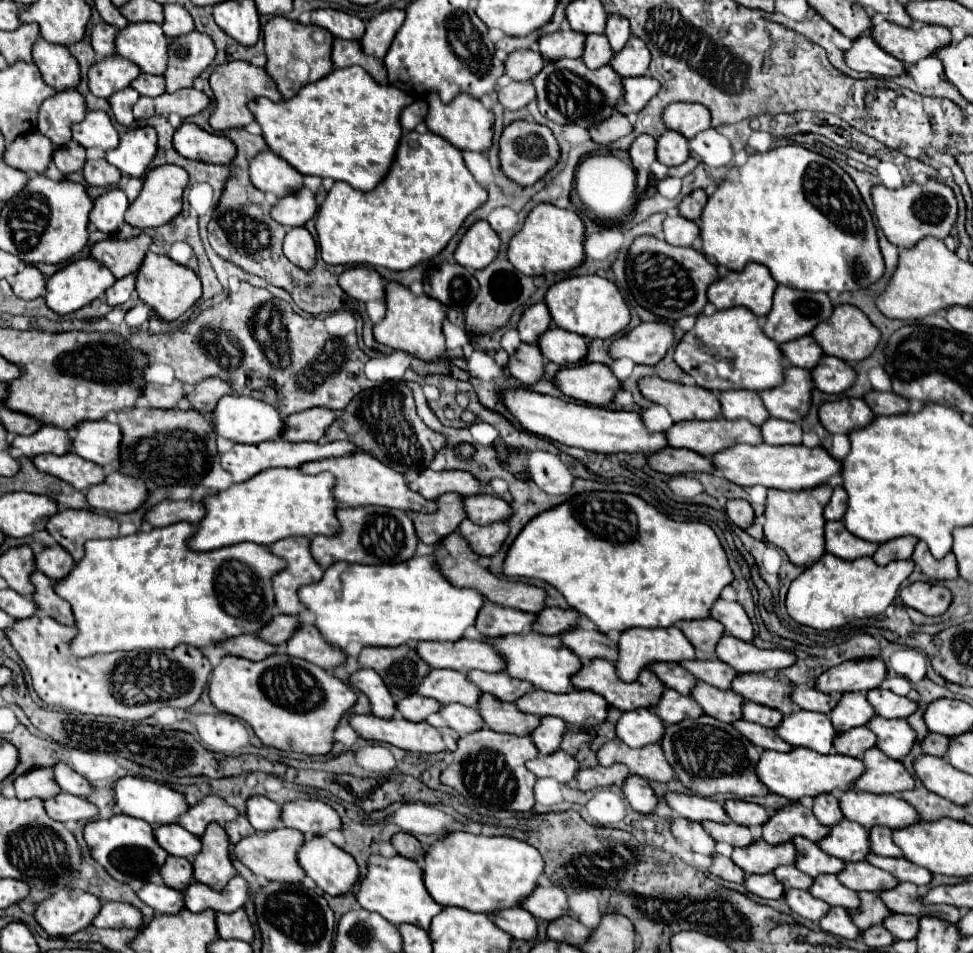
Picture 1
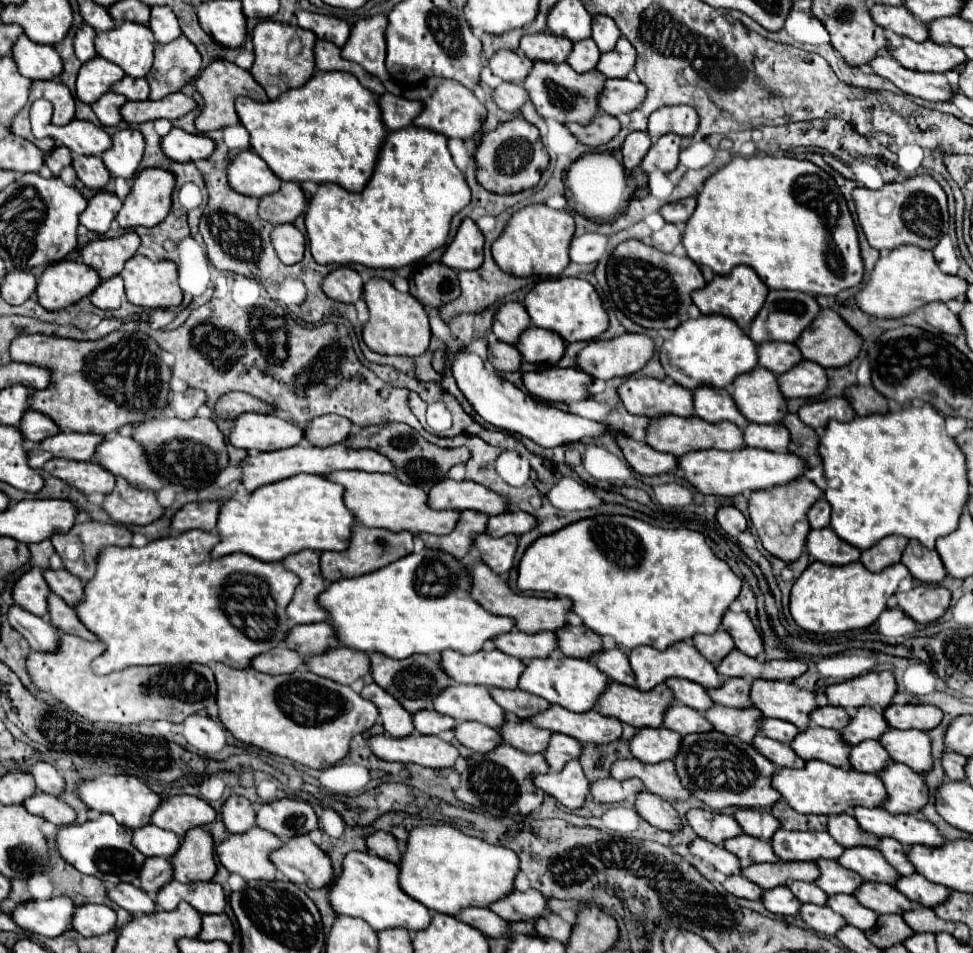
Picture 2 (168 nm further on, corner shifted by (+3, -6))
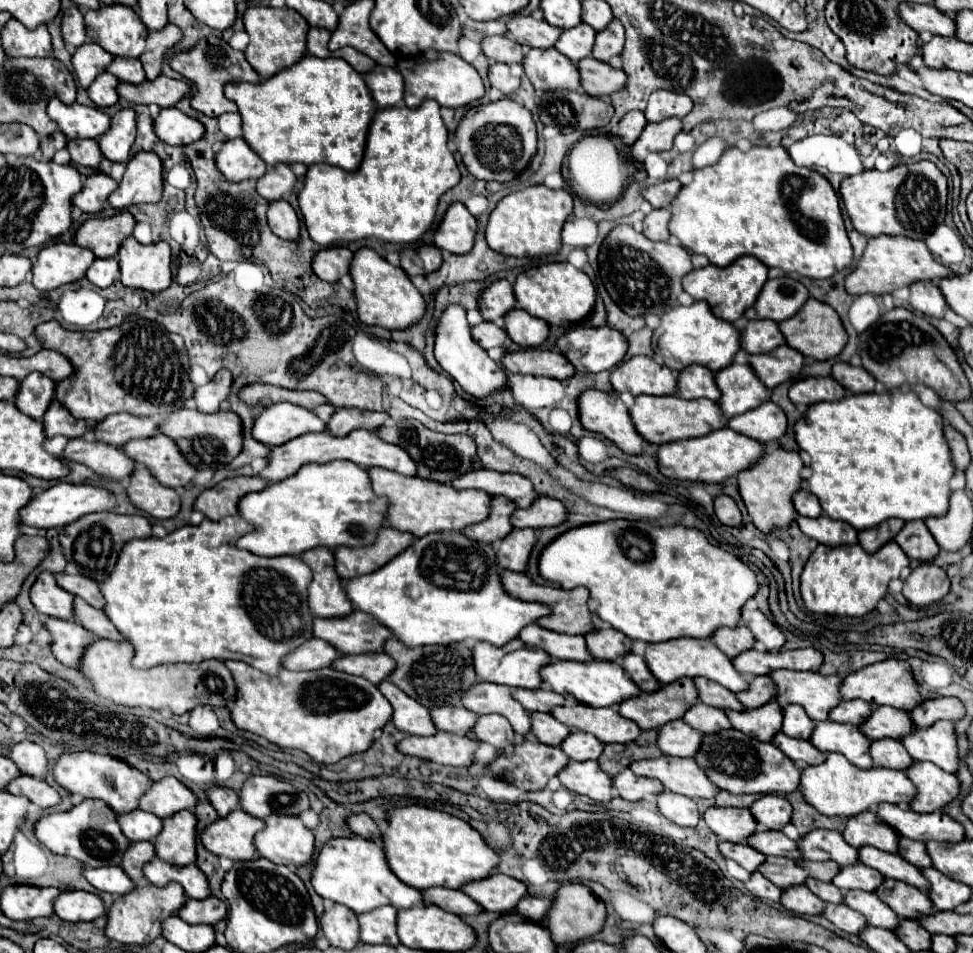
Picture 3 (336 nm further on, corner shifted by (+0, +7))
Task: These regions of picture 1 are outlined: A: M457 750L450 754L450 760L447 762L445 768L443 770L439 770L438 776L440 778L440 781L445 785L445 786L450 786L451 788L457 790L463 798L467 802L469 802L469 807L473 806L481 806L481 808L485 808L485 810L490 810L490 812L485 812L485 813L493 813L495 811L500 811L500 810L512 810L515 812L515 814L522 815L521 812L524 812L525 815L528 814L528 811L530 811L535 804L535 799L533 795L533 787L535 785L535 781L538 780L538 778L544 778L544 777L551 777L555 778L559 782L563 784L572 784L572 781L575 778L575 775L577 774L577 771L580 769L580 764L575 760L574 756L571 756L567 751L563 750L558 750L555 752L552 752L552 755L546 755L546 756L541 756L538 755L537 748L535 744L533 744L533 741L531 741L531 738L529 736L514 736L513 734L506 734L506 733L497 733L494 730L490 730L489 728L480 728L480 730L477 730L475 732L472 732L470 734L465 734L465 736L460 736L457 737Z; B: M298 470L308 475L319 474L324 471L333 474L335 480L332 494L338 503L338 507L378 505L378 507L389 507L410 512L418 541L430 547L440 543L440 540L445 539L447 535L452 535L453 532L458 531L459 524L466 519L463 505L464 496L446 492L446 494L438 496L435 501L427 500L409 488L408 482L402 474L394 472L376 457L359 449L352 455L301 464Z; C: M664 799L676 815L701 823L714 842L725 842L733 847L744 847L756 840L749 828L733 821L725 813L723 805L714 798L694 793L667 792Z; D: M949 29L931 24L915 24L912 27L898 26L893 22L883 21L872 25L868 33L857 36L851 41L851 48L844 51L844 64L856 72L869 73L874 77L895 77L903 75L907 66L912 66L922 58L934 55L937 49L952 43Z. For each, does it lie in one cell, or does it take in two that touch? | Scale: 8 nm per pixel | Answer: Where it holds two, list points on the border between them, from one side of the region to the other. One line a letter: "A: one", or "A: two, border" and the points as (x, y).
A: two, border (538, 755), (532, 757), (525, 764), (537, 778)
B: two, border (434, 501), (435, 509), (433, 511), (422, 512), (412, 510), (410, 512)
C: two, border (729, 821), (714, 822), (705, 819), (699, 822)
D: two, border (868, 32), (870, 37), (880, 47), (907, 65)

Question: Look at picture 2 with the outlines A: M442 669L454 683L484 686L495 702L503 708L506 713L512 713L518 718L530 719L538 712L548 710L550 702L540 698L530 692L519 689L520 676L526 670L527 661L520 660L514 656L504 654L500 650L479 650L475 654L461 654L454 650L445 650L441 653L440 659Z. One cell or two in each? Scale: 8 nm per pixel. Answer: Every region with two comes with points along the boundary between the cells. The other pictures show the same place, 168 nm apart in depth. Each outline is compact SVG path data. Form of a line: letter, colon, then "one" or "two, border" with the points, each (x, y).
A: two, border (489, 689), (492, 687), (518, 689)

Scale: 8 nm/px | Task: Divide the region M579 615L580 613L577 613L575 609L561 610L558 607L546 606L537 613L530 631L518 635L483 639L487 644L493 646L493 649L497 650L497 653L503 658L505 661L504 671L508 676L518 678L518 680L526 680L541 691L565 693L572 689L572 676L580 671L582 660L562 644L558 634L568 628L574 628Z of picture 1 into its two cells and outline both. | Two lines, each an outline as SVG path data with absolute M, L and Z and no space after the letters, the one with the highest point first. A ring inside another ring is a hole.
M546 606L537 613L530 631L546 636L558 635L568 628L574 628L579 615L575 609L561 610L558 607Z
M526 631L518 635L505 635L499 637L483 638L487 644L505 661L504 671L508 676L526 680L534 688L541 691L565 693L572 689L572 676L580 671L582 660L576 653L571 652L562 644L558 635L546 636L537 632Z

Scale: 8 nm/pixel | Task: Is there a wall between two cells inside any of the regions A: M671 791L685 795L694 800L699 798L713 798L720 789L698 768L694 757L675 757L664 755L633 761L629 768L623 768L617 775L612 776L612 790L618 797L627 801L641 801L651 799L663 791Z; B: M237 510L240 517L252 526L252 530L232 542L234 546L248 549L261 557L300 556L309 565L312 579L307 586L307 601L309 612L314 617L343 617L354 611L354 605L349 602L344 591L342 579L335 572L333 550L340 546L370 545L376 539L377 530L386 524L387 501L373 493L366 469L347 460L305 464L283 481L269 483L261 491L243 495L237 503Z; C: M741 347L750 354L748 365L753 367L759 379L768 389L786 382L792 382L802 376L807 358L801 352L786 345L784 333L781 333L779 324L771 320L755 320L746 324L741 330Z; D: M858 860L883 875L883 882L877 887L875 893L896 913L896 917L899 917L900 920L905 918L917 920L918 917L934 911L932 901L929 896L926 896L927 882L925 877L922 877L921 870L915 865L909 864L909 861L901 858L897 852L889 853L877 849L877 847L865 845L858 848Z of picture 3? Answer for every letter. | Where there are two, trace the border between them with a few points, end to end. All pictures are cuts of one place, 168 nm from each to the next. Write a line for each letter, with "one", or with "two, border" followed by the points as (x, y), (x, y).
A: two, border (629, 768), (634, 774), (656, 778), (664, 788)
B: two, border (332, 550), (327, 546), (319, 545), (309, 548), (299, 555)
C: two, border (785, 345), (783, 344), (770, 352), (750, 355)
D: two, border (884, 878), (904, 880), (925, 890)

